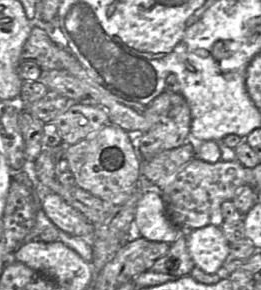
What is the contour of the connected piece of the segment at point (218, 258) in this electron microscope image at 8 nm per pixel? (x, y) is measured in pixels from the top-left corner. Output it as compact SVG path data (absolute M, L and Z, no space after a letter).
M208 225L186 236L188 252L196 267L207 274L221 270L230 255L230 243L220 227Z

